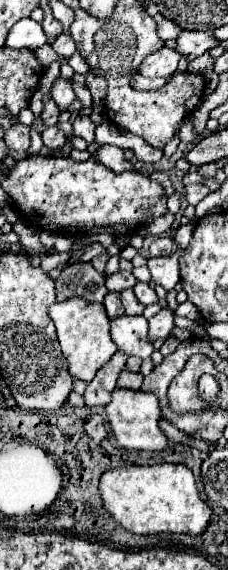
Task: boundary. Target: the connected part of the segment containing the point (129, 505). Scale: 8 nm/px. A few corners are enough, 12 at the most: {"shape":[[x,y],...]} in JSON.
{"shape":[[184,464],[100,478],[134,534],[202,534],[212,516]]}

